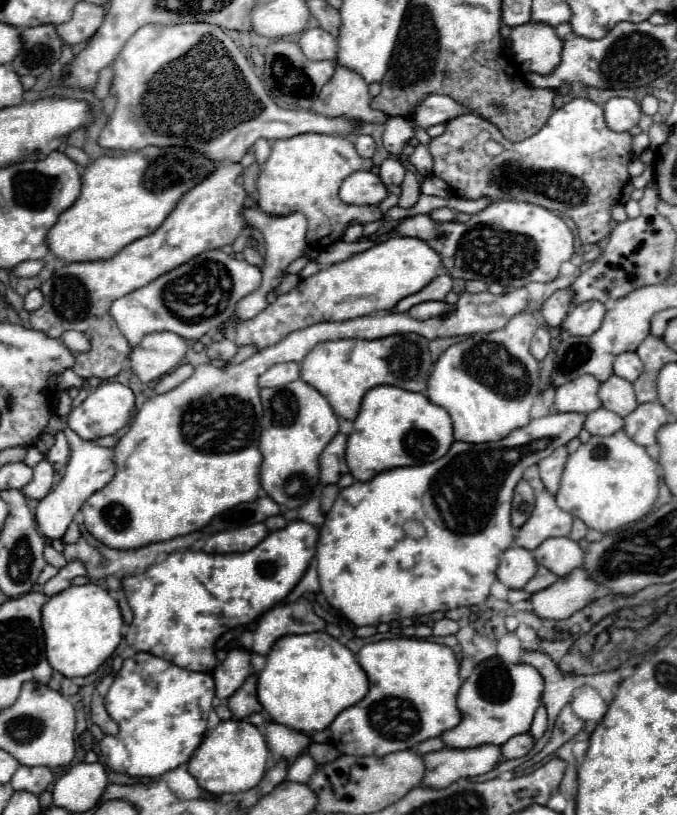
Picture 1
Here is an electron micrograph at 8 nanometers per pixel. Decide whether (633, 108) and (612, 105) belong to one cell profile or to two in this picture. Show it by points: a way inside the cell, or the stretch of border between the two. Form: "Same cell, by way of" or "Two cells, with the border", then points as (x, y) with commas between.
Same cell, by way of (623, 104)

